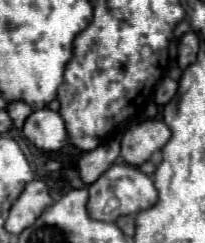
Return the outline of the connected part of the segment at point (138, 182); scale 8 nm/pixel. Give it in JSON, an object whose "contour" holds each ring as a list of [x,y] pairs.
{"contour":[[[113,164],[109,170],[105,170],[91,186],[89,186],[89,216],[95,220],[115,222],[123,214],[137,214],[145,208],[151,208],[157,202],[157,190],[153,180],[139,172],[139,168],[133,168],[131,164]]]}

